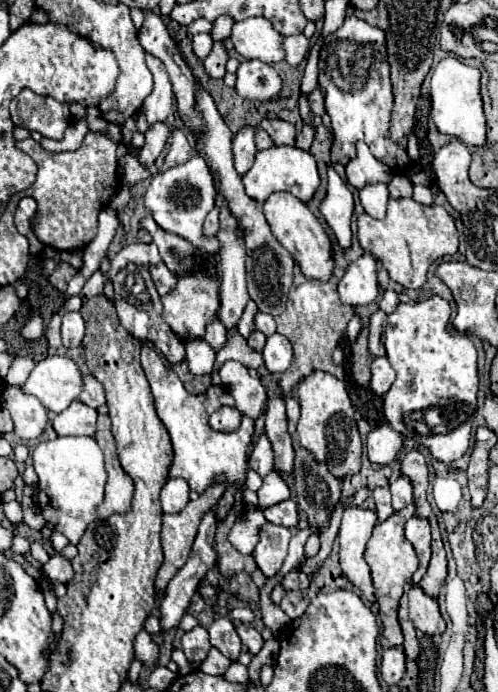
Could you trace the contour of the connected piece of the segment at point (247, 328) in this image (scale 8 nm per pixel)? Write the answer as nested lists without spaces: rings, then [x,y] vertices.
[[[251,300],[251,302],[247,304],[247,308],[245,308],[243,316],[241,316],[241,322],[239,322],[239,326],[237,326],[239,334],[241,334],[245,340],[247,340],[247,338],[251,336],[251,332],[255,330],[255,326],[253,326],[253,316],[255,316],[255,312],[257,312],[257,306],[255,306],[255,302]]]

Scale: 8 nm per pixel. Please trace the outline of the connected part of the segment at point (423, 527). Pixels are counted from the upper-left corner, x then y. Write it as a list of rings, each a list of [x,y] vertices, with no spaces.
[[[409,518],[405,524],[405,538],[413,544],[417,558],[419,558],[419,568],[411,578],[411,586],[419,584],[419,580],[425,576],[427,572],[427,564],[429,564],[429,556],[431,556],[431,528],[429,522],[425,518]]]

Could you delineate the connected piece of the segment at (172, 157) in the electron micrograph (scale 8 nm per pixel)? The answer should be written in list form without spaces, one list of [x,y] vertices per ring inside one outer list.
[[[175,128],[175,130],[171,130],[171,150],[169,150],[167,158],[165,158],[163,168],[171,168],[175,164],[181,164],[181,162],[189,160],[193,154],[195,154],[195,148],[189,146],[185,134]]]

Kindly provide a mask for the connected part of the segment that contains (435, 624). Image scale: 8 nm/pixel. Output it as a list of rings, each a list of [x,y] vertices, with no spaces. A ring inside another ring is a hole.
[[[419,586],[409,590],[409,616],[413,626],[427,636],[445,632],[445,620],[439,614],[437,600],[427,596]]]

